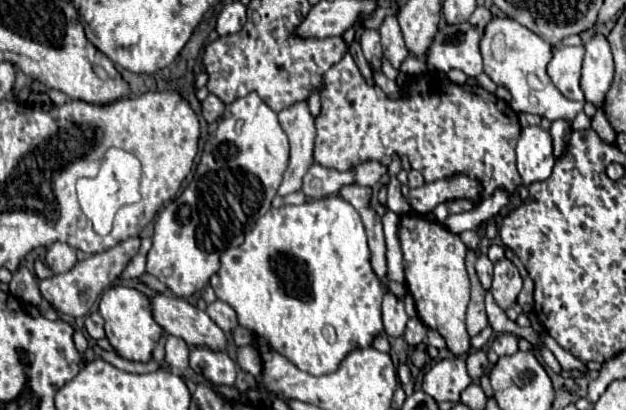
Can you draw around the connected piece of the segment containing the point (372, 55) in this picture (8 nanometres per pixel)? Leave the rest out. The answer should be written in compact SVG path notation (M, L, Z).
M364 30L360 36L362 52L366 60L370 62L372 68L380 70L380 60L382 60L382 46L380 46L380 34L378 30Z

